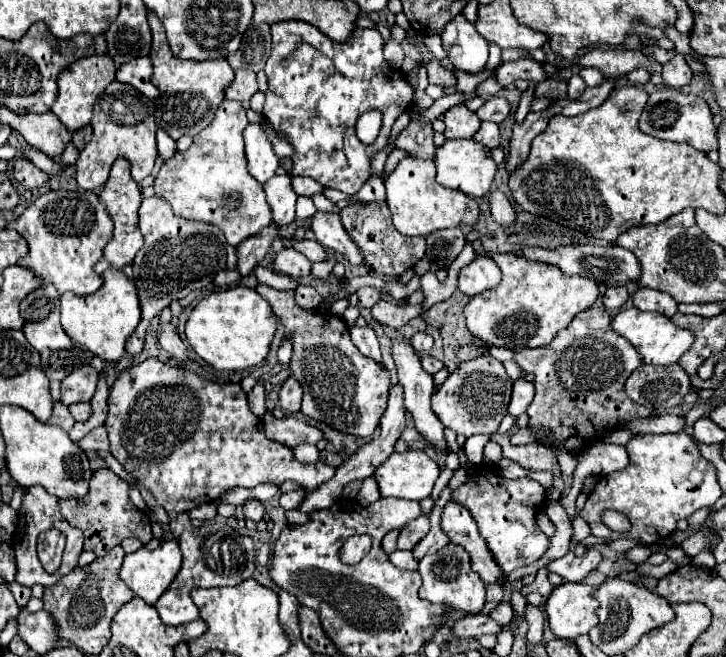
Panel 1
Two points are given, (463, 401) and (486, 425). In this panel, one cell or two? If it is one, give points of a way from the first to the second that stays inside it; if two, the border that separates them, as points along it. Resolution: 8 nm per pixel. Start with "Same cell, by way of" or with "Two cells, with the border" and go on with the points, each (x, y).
Same cell, by way of (479, 410)

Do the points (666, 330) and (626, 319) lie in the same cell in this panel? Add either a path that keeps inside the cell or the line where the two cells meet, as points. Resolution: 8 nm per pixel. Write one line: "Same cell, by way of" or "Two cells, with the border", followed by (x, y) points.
Same cell, by way of (645, 331)

